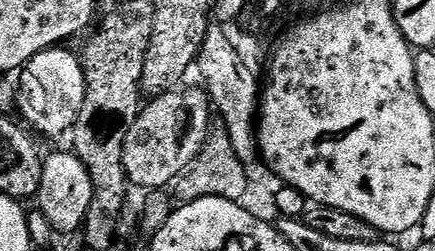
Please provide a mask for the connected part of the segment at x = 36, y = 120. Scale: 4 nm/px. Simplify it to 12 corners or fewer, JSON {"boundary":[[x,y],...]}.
{"boundary":[[53,46],[21,69],[17,110],[67,134],[85,95],[81,58]]}

